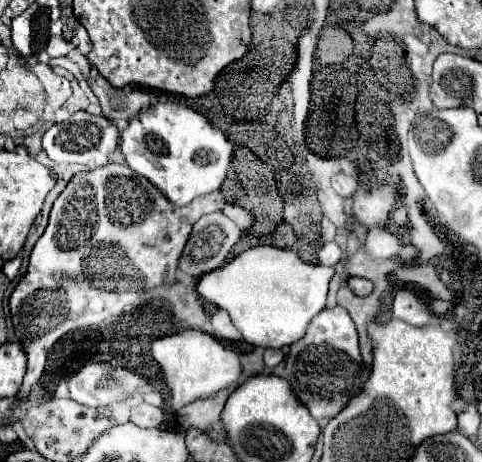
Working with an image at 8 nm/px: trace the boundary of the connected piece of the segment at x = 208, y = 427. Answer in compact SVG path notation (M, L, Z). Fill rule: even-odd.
M235 383L227 389L221 389L219 393L215 393L215 397L207 397L203 401L193 401L191 405L181 407L177 413L181 429L183 431L199 429L205 435L209 435L213 441L227 443L227 431L223 429L223 423L221 423L221 411L225 407L229 393L235 391L237 387L239 387L239 383Z

